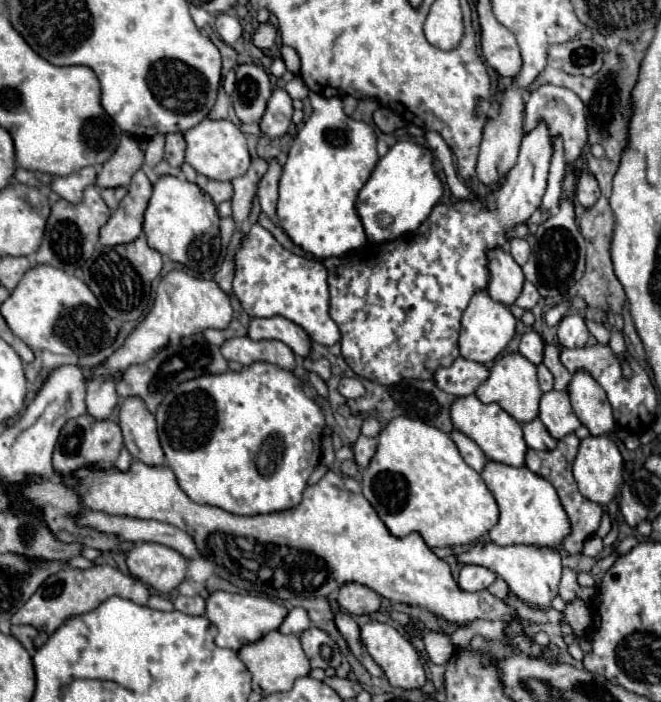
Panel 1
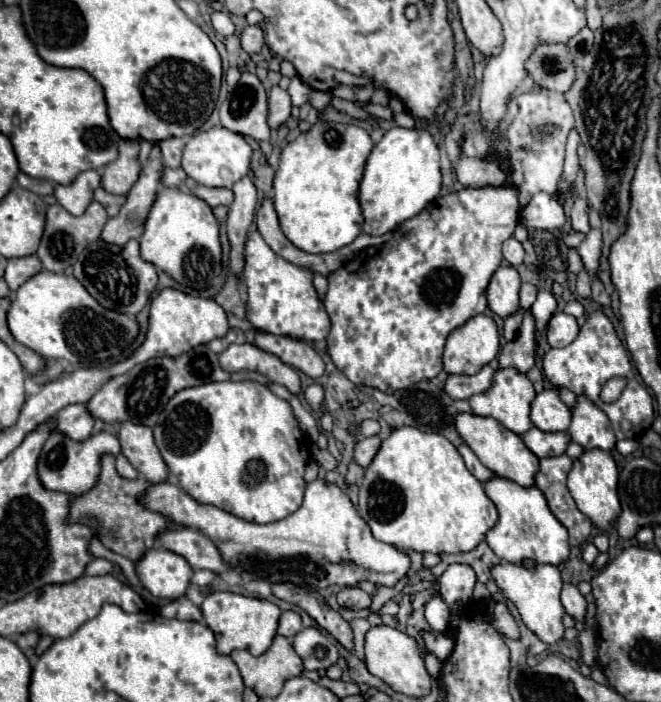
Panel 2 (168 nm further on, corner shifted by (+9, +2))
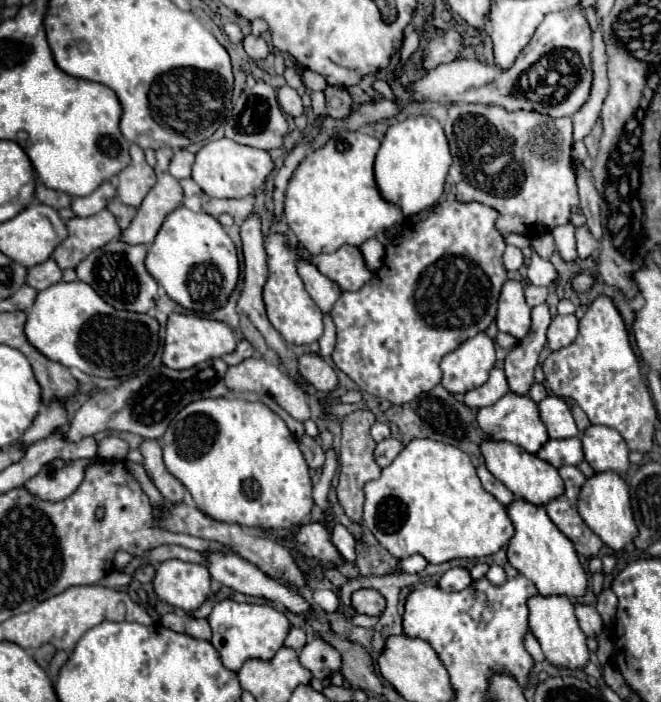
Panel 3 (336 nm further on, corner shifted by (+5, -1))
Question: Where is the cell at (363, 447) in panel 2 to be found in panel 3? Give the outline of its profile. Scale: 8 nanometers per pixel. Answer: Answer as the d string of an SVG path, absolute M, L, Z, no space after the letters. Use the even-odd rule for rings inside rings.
M386 438L386 440L378 442L378 444L376 444L376 450L374 450L374 460L376 460L376 464L378 464L380 468L388 466L388 464L398 456L400 448L402 448L402 442L396 440L396 438Z

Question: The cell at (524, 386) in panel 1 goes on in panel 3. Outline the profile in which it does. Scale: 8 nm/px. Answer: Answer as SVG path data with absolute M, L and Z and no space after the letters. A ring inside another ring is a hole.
M508 392L504 394L496 404L492 406L484 406L478 410L478 424L480 428L494 440L506 440L512 444L522 446L526 452L536 454L536 450L548 440L548 432L544 422L540 420L538 414L538 406L536 402L526 396L526 394L516 394L516 392Z

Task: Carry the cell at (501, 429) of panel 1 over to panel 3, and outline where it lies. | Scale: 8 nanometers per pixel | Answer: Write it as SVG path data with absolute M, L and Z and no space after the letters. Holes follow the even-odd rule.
M484 440L480 444L480 452L484 456L484 462L486 462L486 468L508 488L512 490L512 494L516 498L522 498L522 500L528 500L532 504L546 504L548 500L552 500L552 496L558 496L560 492L564 492L564 482L560 480L560 474L558 470L540 460L538 456L534 454L528 454L526 450L522 450L520 446L512 444L512 442L506 442L506 440Z

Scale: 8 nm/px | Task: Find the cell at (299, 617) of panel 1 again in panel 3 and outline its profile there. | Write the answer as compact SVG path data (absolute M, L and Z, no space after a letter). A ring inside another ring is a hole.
M292 628L286 636L286 642L284 642L284 646L292 648L292 650L300 650L304 644L306 644L306 634L302 628Z

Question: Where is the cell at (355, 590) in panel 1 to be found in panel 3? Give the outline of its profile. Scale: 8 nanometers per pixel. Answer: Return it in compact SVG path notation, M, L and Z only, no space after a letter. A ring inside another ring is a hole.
M358 590L352 594L352 608L358 614L378 616L384 612L384 606L386 606L386 600L376 590Z

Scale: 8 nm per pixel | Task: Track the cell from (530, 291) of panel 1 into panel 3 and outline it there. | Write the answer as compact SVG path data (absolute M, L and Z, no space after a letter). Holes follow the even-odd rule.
M528 284L528 286L526 286L526 302L528 302L528 306L534 308L534 306L542 304L542 302L546 300L546 294L548 294L546 288L542 288L542 286L534 286L534 284Z

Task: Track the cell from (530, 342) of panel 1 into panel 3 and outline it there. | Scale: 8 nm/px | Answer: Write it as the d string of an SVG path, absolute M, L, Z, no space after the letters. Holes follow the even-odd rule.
M546 304L532 308L532 326L530 332L516 342L504 360L504 374L508 386L516 394L528 394L534 384L534 368L542 346L546 344L546 330L550 326L550 312Z

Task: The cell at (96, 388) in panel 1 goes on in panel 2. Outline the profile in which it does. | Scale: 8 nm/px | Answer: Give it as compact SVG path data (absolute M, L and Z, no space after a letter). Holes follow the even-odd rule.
M68 405L54 417L56 431L64 433L66 437L72 437L74 441L84 441L92 433L94 419L86 411L86 405Z

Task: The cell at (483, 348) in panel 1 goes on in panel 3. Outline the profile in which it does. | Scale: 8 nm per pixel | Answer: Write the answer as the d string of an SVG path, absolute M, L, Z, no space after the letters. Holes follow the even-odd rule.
M478 332L442 358L442 386L452 394L464 394L478 388L488 380L488 372L494 362L494 340L486 332Z

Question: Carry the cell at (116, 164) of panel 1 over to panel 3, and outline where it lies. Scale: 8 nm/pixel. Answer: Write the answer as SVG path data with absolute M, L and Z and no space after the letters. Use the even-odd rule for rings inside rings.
M130 144L130 164L118 174L116 194L120 202L128 206L140 206L154 182L154 170L146 164L142 148L138 144Z

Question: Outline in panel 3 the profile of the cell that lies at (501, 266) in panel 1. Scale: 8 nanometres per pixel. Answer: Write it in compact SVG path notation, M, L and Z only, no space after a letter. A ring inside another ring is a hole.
M506 280L498 298L498 330L514 338L524 338L530 328L530 306L524 300L524 288L518 280Z

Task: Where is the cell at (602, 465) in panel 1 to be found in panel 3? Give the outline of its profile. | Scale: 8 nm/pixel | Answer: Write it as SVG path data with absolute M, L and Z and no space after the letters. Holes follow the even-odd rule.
M610 470L598 472L582 484L578 494L578 512L582 520L590 526L590 530L596 532L602 538L602 542L614 548L616 552L620 552L626 544L632 542L632 536L636 536L636 524L632 518L628 486L622 480L622 476L618 476L616 472L610 472Z

